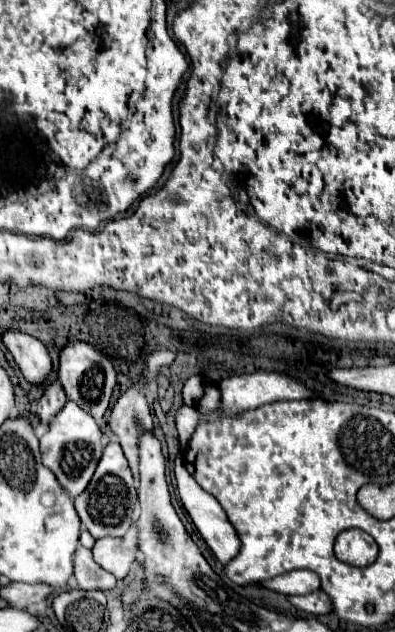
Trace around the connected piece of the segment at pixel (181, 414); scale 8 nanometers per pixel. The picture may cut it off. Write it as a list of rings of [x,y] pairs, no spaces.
[[[183,405],[177,409],[175,419],[177,419],[175,425],[177,425],[179,441],[181,441],[181,451],[185,451],[189,445],[189,437],[193,435],[193,429],[197,427],[197,409],[194,406]]]

